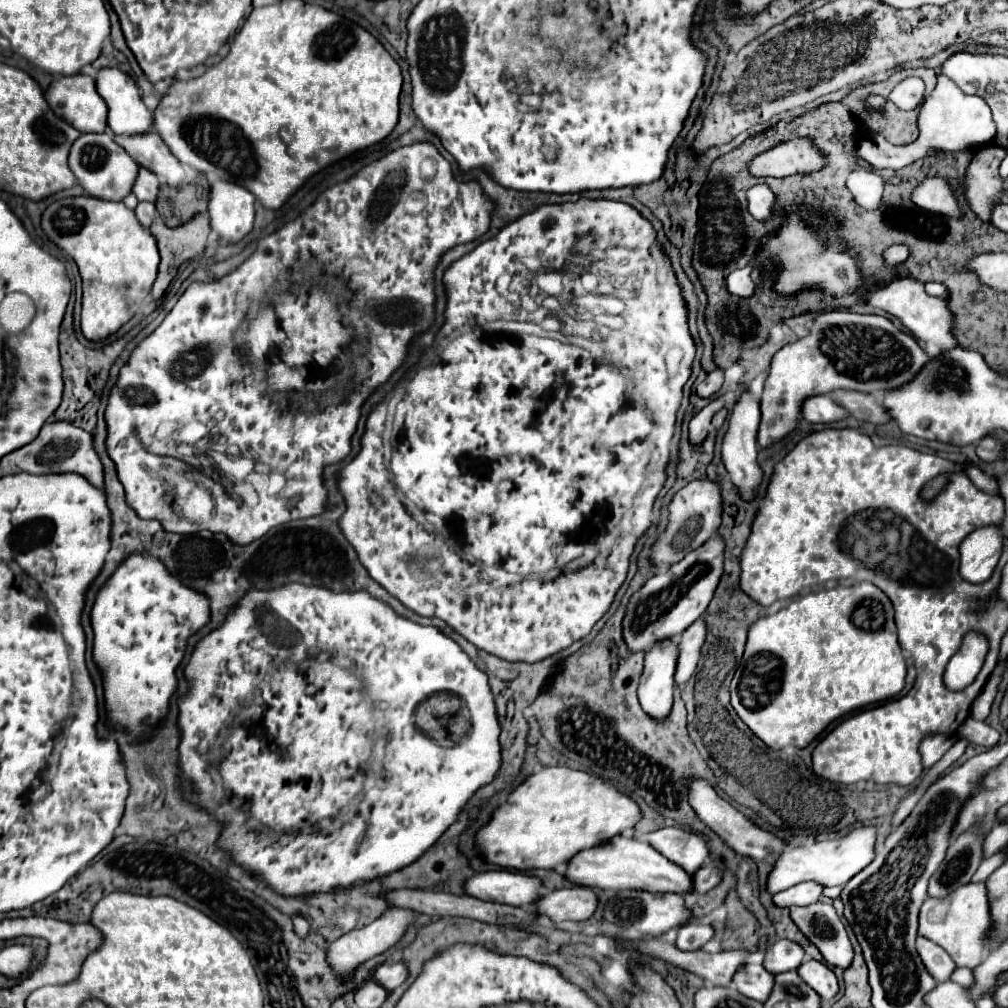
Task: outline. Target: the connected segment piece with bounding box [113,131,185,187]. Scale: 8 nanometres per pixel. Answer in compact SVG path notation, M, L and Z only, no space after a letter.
M151 131L149 135L113 135L113 139L125 147L139 167L153 171L161 183L179 187L185 179L185 171L163 139Z

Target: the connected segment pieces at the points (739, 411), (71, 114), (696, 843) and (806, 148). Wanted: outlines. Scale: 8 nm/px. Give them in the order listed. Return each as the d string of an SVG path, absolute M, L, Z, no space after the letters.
M747 389L741 393L739 401L735 403L735 407L729 415L729 427L723 437L723 447L721 447L723 465L725 465L731 481L737 485L737 489L741 491L741 495L745 499L751 499L755 493L755 487L761 483L761 469L757 463L757 427L759 427L759 401Z
M77 73L71 77L53 79L53 83L45 89L45 101L57 117L81 133L103 133L107 129L107 105L95 89L95 79L89 75Z
M665 827L649 833L649 845L653 845L669 861L677 863L685 873L693 873L709 857L709 845L699 833L683 831L681 827Z
M793 139L787 143L781 143L761 155L757 155L751 163L749 163L749 171L755 177L787 177L793 173L811 173L811 171L819 171L823 167L823 157L819 155L819 151L813 147L813 143L809 139Z

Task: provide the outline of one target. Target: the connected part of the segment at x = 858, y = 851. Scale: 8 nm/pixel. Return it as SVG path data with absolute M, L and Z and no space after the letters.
M857 827L841 839L828 841L816 841L811 832L804 831L799 835L802 834L807 836L802 844L788 847L785 853L779 855L779 859L775 859L773 869L767 877L767 893L775 895L801 881L815 881L815 883L821 883L823 887L835 887L835 885L843 887L853 875L857 875L861 869L865 869L873 861L875 827Z

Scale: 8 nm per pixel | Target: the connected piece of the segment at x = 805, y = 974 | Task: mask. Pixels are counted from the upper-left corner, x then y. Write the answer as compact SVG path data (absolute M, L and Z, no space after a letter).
M807 959L801 967L799 967L799 977L809 985L813 987L823 1001L831 1001L837 991L839 991L839 985L837 985L837 977L833 975L833 971L821 963L821 961L813 961L813 959Z

